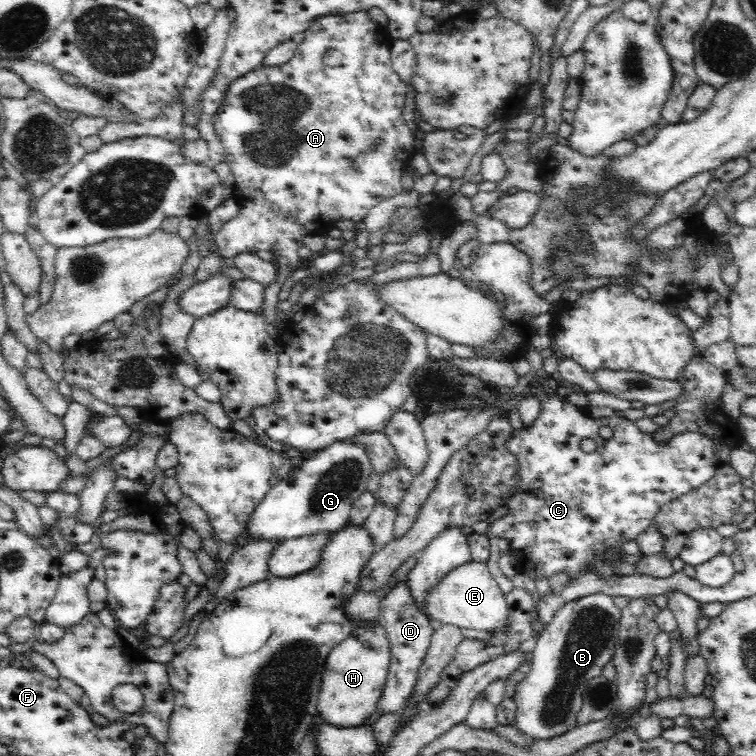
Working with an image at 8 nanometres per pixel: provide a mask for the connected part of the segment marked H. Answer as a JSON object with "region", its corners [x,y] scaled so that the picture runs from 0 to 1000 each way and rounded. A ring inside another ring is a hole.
{"region":[[[470,831],[435,862],[421,918],[418,942],[422,952],[450,963],[474,963],[497,942],[512,899],[516,852],[508,831]]]}

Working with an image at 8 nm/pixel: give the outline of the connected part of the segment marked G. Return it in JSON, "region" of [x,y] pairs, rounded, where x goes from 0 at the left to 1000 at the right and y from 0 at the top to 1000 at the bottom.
{"region":[[[444,582],[437,590],[429,590],[426,595],[418,595],[418,601],[410,606],[399,607],[394,618],[389,618],[380,635],[370,635],[358,643],[347,664],[335,675],[329,685],[325,706],[331,705],[333,714],[354,713],[356,716],[374,717],[378,712],[397,712],[405,706],[418,706],[426,701],[446,704],[458,693],[467,664],[484,651],[484,635],[489,632],[493,616],[484,594],[462,585]]]}

